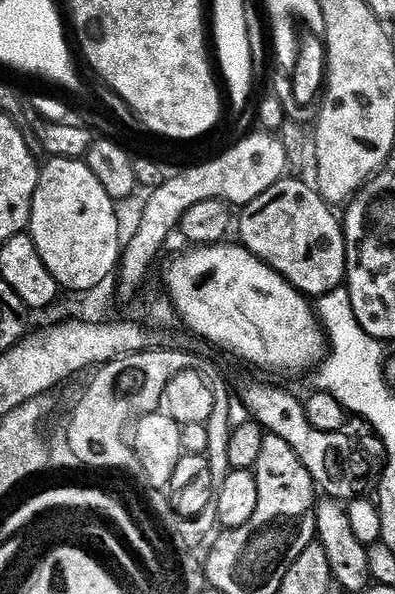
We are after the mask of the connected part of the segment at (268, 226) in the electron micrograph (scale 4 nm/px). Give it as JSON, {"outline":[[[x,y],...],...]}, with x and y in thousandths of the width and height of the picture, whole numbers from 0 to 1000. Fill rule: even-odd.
{"outline":[[[719,301],[646,327],[623,340],[615,360],[603,360],[600,386],[615,418],[628,419],[653,439],[671,441],[684,453],[701,456],[742,485],[780,502],[800,503],[815,493],[838,493],[878,471],[878,396],[866,370],[848,367],[835,343],[820,338],[815,325],[795,310]]]}

